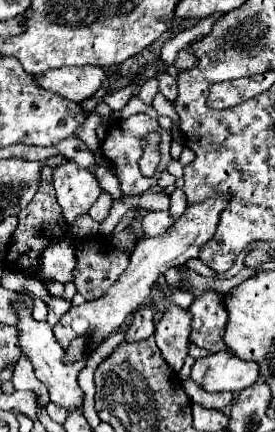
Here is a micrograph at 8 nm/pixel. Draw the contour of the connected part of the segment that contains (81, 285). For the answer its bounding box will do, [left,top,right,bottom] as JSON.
[73,234,129,300]

